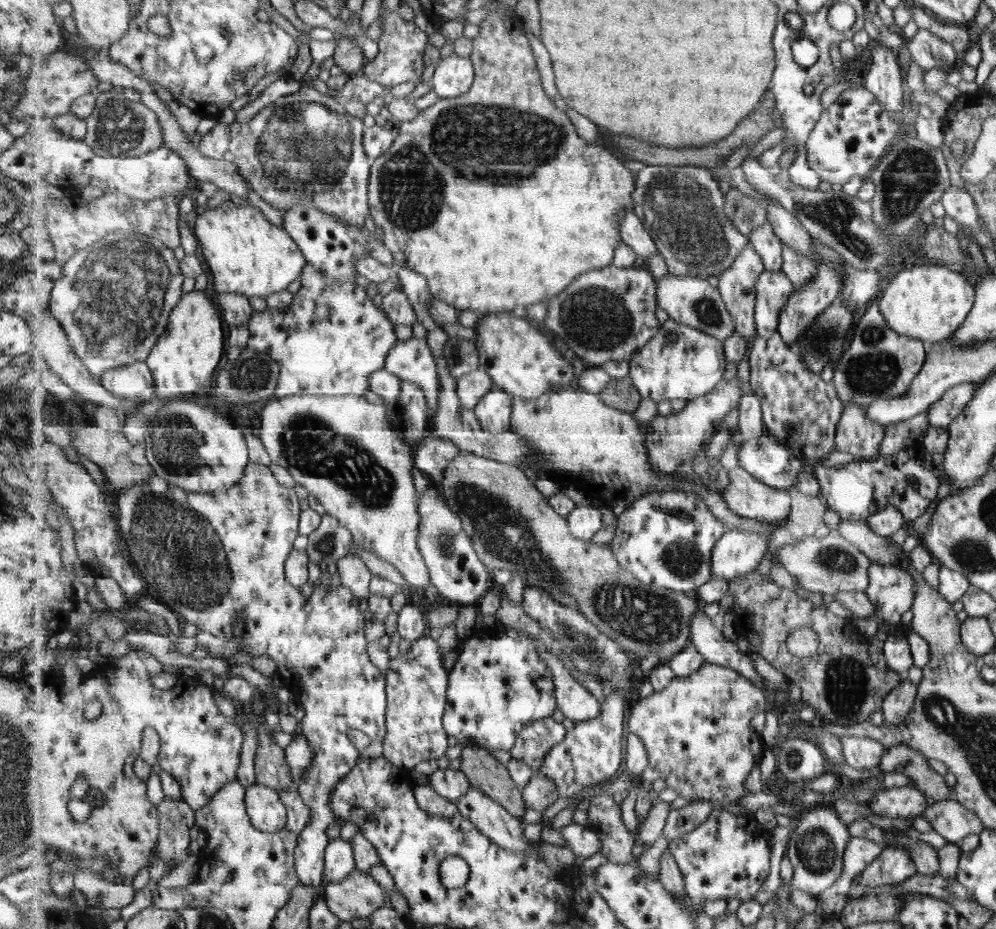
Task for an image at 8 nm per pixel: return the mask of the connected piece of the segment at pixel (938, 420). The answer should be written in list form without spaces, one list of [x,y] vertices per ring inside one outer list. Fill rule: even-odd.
[[[963,382],[949,387],[941,398],[927,409],[928,426],[946,429],[949,424],[964,410],[965,404],[975,392],[975,383]]]

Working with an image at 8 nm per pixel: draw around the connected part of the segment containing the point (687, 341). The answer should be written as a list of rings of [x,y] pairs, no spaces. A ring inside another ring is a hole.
[[[670,318],[662,324],[657,337],[630,360],[630,377],[642,398],[650,398],[656,403],[675,399],[689,402],[716,390],[724,379],[727,362],[721,341]],[[670,333],[677,336],[673,343],[667,342]]]

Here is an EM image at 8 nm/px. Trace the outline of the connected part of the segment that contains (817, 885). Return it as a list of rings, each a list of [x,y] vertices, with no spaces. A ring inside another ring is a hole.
[[[818,804],[813,808],[806,808],[806,812],[795,819],[786,847],[787,856],[793,866],[789,894],[798,890],[817,897],[833,888],[843,874],[844,856],[851,839],[847,826],[840,820],[832,806]]]

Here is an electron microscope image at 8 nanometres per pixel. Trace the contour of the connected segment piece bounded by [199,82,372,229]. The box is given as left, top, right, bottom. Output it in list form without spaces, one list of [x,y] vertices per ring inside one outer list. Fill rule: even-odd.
[[[313,82],[307,83],[310,83],[312,88],[305,86],[301,92],[278,98],[247,123],[233,121],[227,125],[217,122],[217,125],[201,138],[200,151],[206,157],[235,162],[239,166],[239,174],[249,182],[254,192],[272,204],[272,207],[288,211],[297,203],[305,203],[336,216],[349,226],[362,229],[365,224],[370,224],[372,213],[368,197],[371,166],[367,165],[369,156],[364,149],[364,122],[361,121],[362,118],[349,114],[346,105],[319,98],[319,90],[314,87]]]

